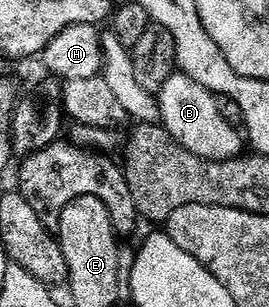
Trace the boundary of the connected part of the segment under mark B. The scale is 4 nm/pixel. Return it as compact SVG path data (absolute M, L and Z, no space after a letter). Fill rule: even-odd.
M180 73L170 75L169 79L161 86L159 102L161 105L160 122L169 138L174 139L179 145L183 145L183 149L211 161L236 159L242 154L242 132L240 130L237 132L229 124L232 122L227 116L219 113L217 96L191 77Z

